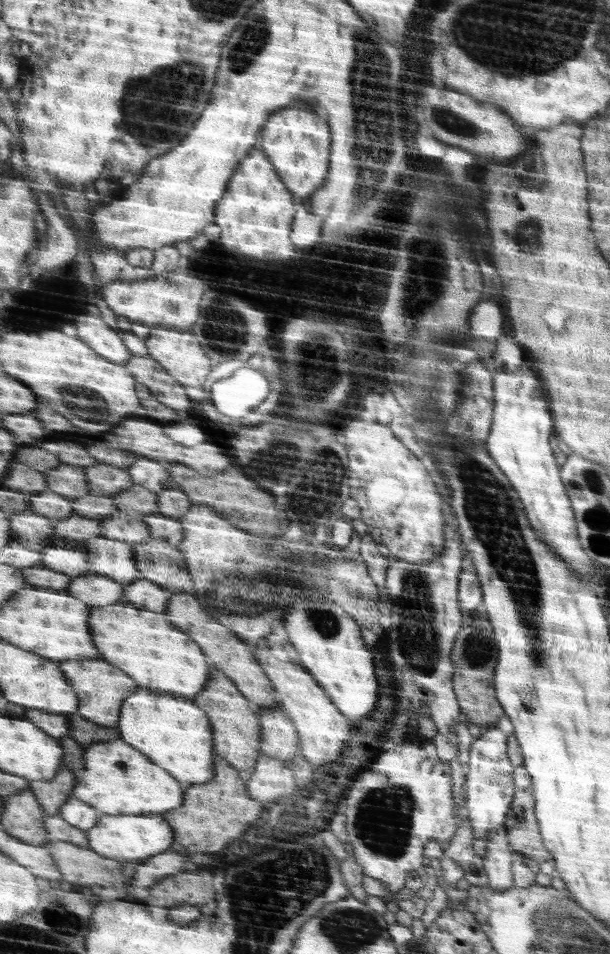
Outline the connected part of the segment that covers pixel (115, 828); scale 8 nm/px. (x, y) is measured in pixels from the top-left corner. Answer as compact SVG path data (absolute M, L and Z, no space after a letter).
M103 813L98 826L88 830L88 837L90 848L96 852L108 858L140 864L162 854L164 850L170 850L176 842L176 830L166 820L164 813L120 816Z

